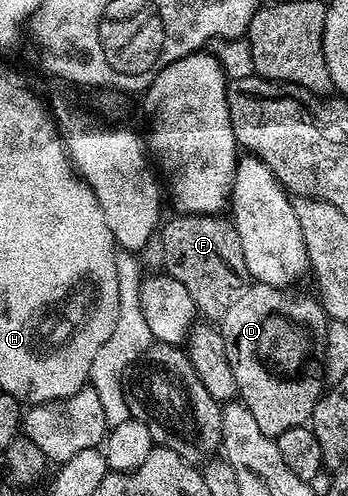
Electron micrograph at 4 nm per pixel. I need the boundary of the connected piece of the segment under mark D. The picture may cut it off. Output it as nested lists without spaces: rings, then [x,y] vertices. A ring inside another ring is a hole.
[[[263,282],[247,285],[220,320],[224,348],[228,348],[228,364],[232,364],[232,372],[236,376],[238,398],[246,405],[248,412],[252,412],[260,432],[273,439],[288,432],[288,428],[307,425],[328,386],[326,337],[330,322],[317,297],[309,298],[292,289],[294,288],[283,288],[281,285],[269,286]]]

